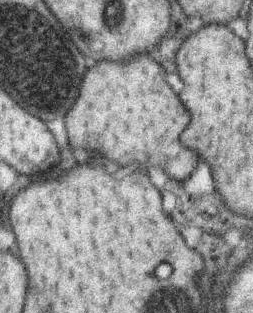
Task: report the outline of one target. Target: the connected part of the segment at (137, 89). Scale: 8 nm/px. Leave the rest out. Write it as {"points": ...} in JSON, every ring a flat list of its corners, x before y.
{"points":[[147,52,135,54,127,62,107,62,89,68,85,90,81,90,81,102,77,102,77,106,72,107,73,112,69,110,69,118,65,118,69,146,85,148,93,156,101,154,101,158,109,158,109,162,120,165,139,162,146,169,145,162,157,162,169,178,183,186,200,160,195,150,179,140,189,125,190,115,165,80,163,66]]}

